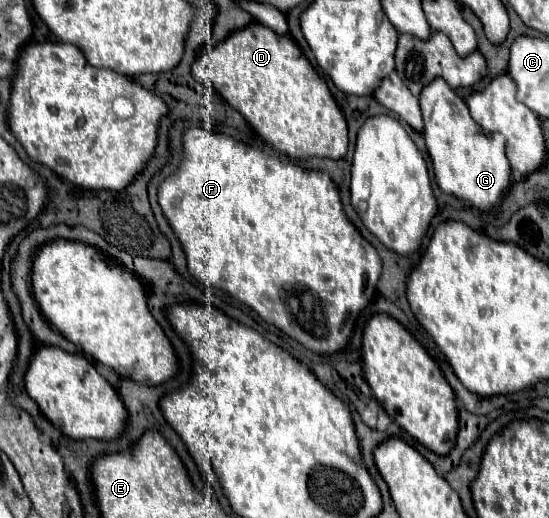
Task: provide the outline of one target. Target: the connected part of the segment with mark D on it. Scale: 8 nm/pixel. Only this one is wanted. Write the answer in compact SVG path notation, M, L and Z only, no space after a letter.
M252 22L250 26L236 30L224 42L220 42L209 51L210 62L206 66L208 74L204 76L205 85L216 88L222 98L238 110L248 124L276 150L288 154L290 158L332 158L338 160L348 150L348 126L342 110L338 108L332 92L324 78L312 68L308 58L300 52L300 48L288 36L278 36L270 28Z

